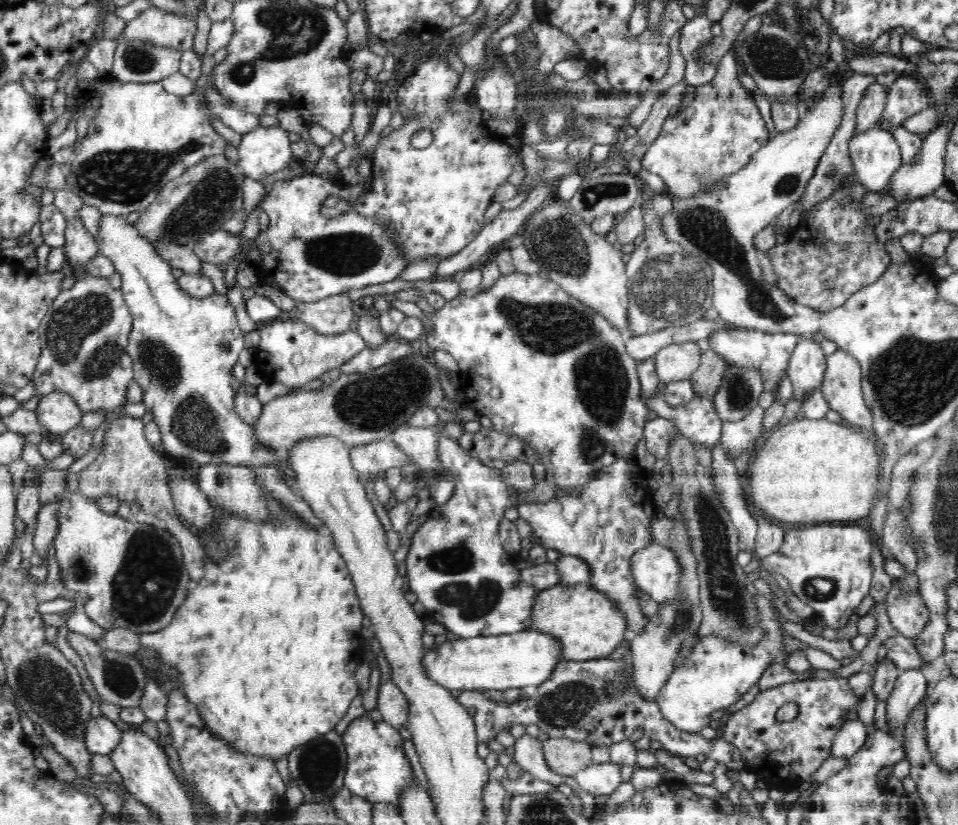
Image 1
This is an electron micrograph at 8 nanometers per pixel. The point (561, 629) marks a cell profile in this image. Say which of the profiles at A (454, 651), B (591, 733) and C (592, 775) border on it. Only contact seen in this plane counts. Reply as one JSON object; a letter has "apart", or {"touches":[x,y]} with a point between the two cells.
{"A":{"touches":[553,637]},"B":{"touches":[582,660]},"C":"apart"}

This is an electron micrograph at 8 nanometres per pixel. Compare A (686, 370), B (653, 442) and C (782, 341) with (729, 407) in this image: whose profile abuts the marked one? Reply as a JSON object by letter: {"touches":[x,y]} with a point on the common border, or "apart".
{"A":"apart","B":"apart","C":{"touches":[754,369]}}

